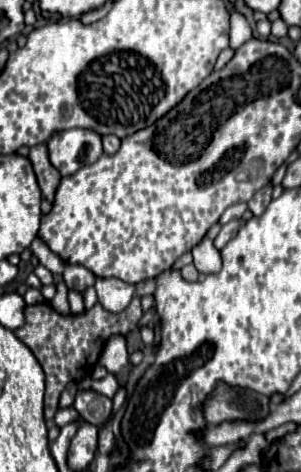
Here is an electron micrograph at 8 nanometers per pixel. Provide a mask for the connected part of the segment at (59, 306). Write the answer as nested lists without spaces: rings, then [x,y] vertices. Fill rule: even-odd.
[[[59,285],[59,291],[57,291],[57,295],[51,299],[51,305],[53,305],[55,311],[61,314],[68,314],[70,312],[70,305],[67,301],[67,295],[65,295],[65,287]]]

